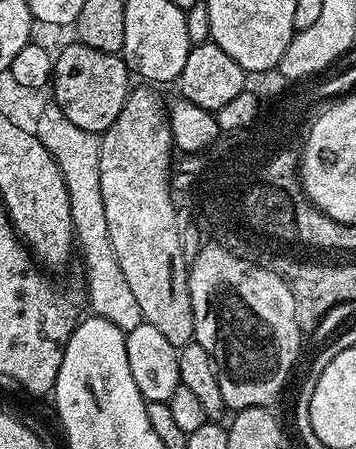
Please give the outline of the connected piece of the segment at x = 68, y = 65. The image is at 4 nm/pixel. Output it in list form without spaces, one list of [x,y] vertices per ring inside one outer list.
[[[81,41],[65,48],[53,58],[53,100],[65,112],[77,128],[90,134],[102,135],[117,120],[127,95],[133,86],[133,78],[119,54],[109,54],[87,47]]]

